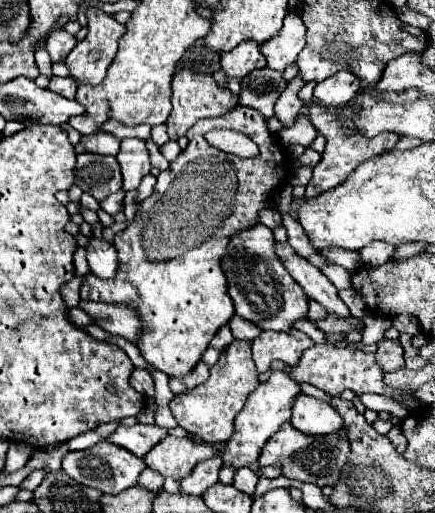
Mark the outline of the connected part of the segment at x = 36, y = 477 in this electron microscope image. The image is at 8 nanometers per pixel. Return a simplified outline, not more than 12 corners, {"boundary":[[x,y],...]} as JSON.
{"boundary":[[45,469],[33,471],[27,481],[21,483],[23,489],[33,491],[47,475]]}

